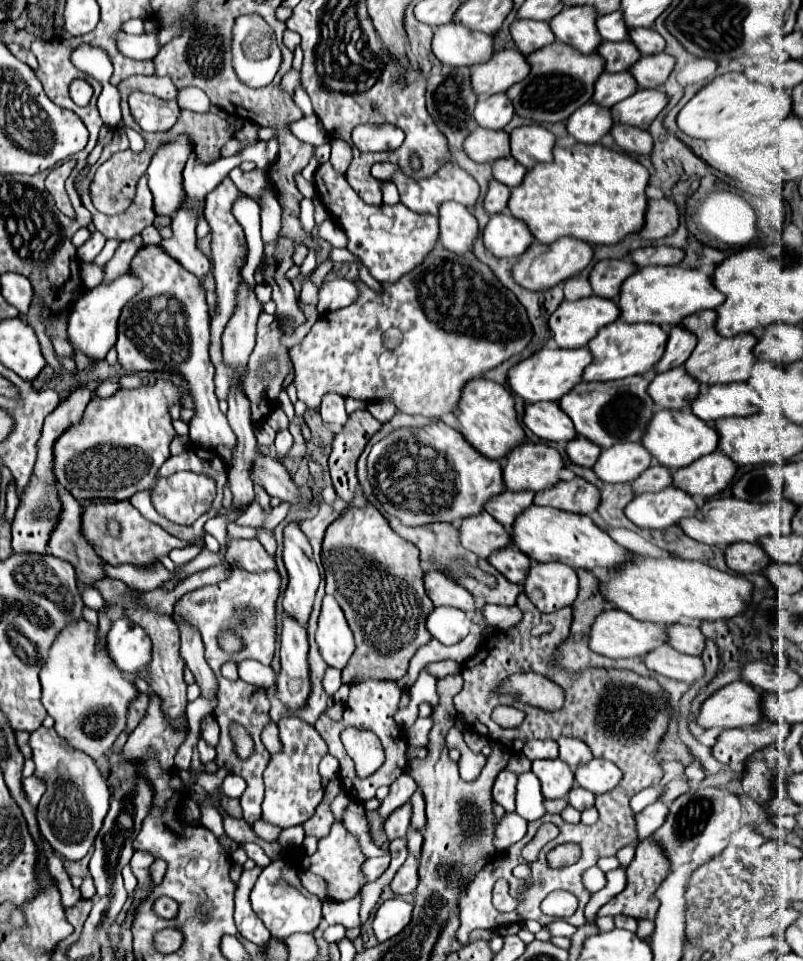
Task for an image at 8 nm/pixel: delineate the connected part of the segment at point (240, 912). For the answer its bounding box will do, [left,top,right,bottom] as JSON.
[234,867,270,943]

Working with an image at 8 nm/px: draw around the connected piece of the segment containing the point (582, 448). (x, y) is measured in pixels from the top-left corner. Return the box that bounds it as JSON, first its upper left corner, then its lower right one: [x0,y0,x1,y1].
[566,437,602,467]

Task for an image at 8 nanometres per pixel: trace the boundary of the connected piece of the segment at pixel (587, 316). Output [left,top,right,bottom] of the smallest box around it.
[548,297,620,347]

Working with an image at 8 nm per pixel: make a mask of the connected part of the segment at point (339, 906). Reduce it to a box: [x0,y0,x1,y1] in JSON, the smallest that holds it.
[322,893,362,927]

